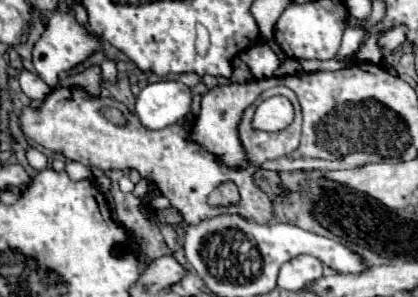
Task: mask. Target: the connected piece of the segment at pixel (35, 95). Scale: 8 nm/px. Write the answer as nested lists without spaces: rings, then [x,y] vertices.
[[[22,70],[20,72],[20,88],[22,88],[22,92],[30,98],[30,100],[44,100],[46,98],[46,94],[50,92],[50,88],[34,74],[34,72],[30,72],[30,70]]]

